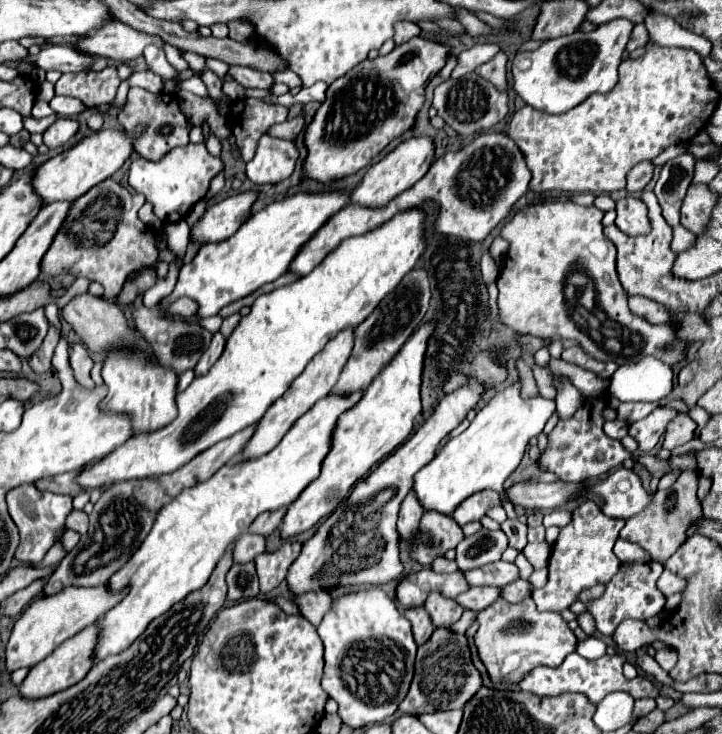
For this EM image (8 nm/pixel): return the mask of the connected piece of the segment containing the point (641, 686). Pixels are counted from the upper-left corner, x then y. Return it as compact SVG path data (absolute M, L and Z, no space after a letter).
M572 653L570 657L566 657L566 661L562 661L562 665L558 669L546 669L546 667L532 669L524 677L520 689L526 691L526 693L532 693L532 695L538 695L538 697L558 697L562 693L582 693L582 695L586 695L586 699L592 705L598 705L612 691L626 691L634 699L658 697L658 689L654 687L654 683L648 677L636 677L636 679L626 681L624 675L622 675L622 665L624 663L626 663L626 659L624 659L622 653L616 653L616 655L610 655L610 657L604 655L596 661L586 661L578 653Z

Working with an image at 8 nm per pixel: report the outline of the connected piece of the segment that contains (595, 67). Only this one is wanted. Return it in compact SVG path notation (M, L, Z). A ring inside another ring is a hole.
M614 19L592 33L574 33L542 43L536 51L518 53L512 59L512 89L522 101L546 113L564 113L592 93L608 93L618 81L618 65L634 23ZM588 53L588 57L586 57Z

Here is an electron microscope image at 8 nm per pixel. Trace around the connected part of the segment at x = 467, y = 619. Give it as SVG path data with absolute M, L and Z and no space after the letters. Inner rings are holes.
M465 610L462 616L454 625L452 625L451 630L454 634L465 633L468 627L476 619L477 613L474 611Z

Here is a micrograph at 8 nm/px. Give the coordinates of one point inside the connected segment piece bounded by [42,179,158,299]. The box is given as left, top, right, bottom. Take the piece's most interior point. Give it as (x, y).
(102, 238)

